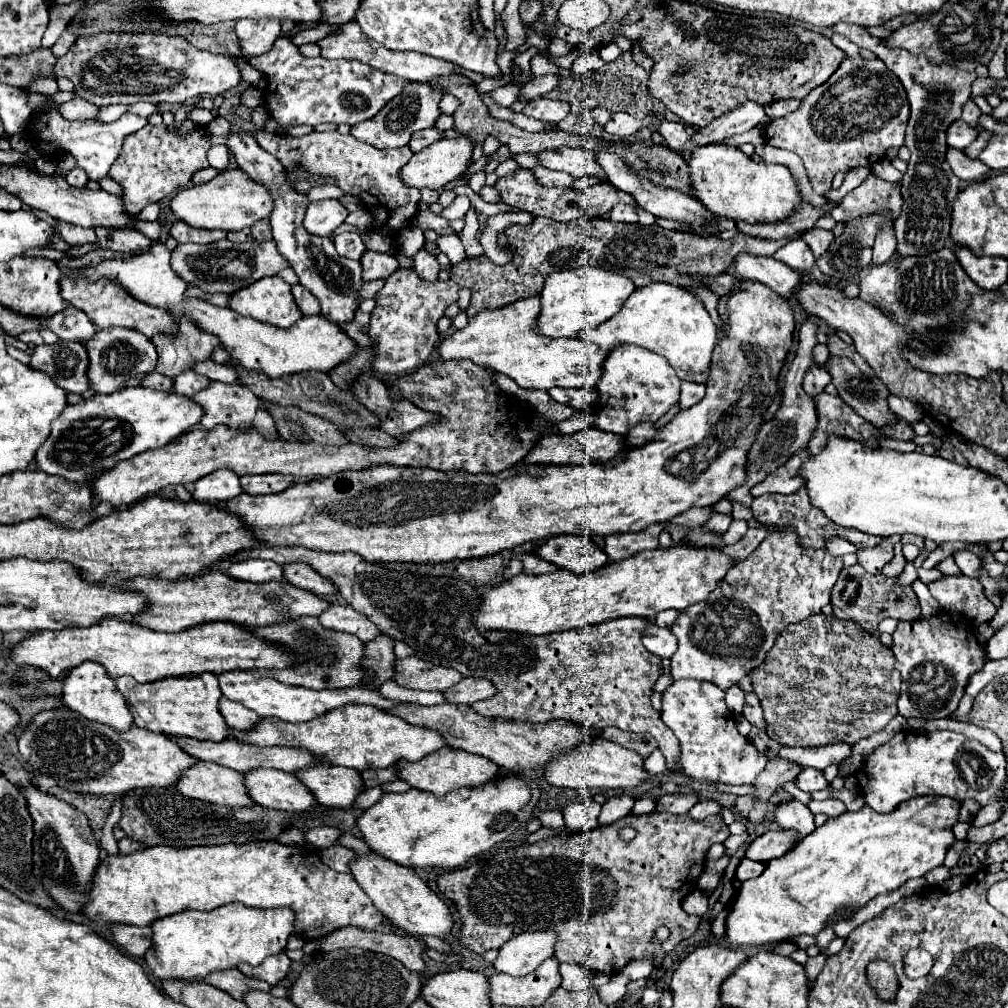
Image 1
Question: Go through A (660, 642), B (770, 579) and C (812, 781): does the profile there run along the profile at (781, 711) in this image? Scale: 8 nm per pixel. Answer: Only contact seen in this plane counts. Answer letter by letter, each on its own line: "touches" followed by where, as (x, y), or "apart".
A: apart
B: touches (778, 636)
C: apart

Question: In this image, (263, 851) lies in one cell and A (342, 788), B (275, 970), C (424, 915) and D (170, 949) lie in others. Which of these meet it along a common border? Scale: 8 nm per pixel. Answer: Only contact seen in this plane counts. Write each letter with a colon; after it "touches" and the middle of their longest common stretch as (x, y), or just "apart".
A: apart
B: apart
C: touches (367, 895)
D: touches (227, 904)

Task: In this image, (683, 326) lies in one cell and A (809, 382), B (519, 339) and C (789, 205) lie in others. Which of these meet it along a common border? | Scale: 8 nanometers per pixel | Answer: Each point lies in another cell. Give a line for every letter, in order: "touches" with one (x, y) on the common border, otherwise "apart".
A: apart
B: touches (594, 343)
C: apart

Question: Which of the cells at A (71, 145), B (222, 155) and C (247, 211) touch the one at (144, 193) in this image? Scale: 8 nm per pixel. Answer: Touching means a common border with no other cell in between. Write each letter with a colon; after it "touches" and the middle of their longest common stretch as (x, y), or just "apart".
A: touches (122, 145)
B: touches (206, 156)
C: touches (180, 189)

